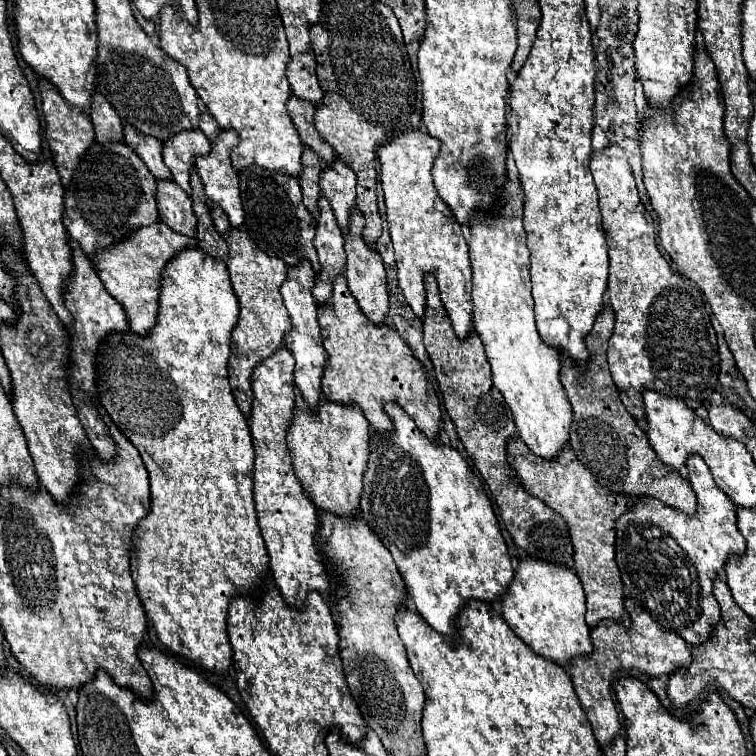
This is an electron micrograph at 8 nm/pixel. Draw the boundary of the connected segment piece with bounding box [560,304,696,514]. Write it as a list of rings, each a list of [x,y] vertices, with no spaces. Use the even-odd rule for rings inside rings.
[[[606,304],[594,322],[594,328],[584,338],[584,344],[590,352],[584,370],[566,354],[560,354],[562,356],[560,382],[570,398],[574,414],[570,426],[570,448],[576,452],[580,462],[594,474],[596,482],[602,484],[608,492],[618,494],[626,492],[630,496],[654,496],[664,504],[682,510],[684,514],[694,514],[696,496],[690,482],[656,456],[656,452],[648,442],[648,436],[620,402],[618,388],[612,382],[606,362],[606,348],[612,328],[614,328],[614,312]]]

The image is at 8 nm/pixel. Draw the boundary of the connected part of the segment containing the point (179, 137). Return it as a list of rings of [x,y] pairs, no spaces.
[[[182,130],[164,142],[162,160],[170,168],[174,182],[186,190],[186,194],[192,194],[188,178],[194,168],[194,160],[208,152],[208,148],[210,140],[200,130]]]

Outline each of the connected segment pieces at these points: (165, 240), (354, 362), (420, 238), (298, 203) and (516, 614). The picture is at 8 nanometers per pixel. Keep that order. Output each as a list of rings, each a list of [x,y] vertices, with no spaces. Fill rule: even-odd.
[[[156,222],[152,226],[142,226],[134,230],[126,240],[108,246],[108,250],[104,248],[92,258],[102,284],[122,304],[132,332],[146,334],[154,326],[158,314],[160,274],[168,260],[188,246],[196,246],[196,240],[170,230],[164,222]]]
[[[342,274],[334,280],[332,298],[326,304],[318,304],[318,324],[328,352],[328,364],[322,374],[322,394],[328,400],[360,406],[376,430],[392,430],[392,422],[382,406],[394,400],[430,440],[438,440],[442,418],[438,396],[426,368],[412,354],[408,342],[394,328],[388,328],[390,324],[378,326],[364,316]]]
[[[422,128],[406,130],[396,140],[390,140],[388,144],[382,144],[378,148],[380,182],[386,202],[386,220],[396,254],[398,284],[406,296],[406,302],[416,316],[424,316],[424,272],[432,272],[438,280],[444,308],[452,320],[458,338],[466,338],[472,330],[472,272],[462,226],[456,222],[446,202],[436,194],[434,178],[430,174],[438,152],[438,138],[430,136]]]
[[[248,166],[248,170],[238,172],[240,178],[240,198],[244,206],[244,228],[260,250],[268,256],[284,260],[288,266],[294,266],[300,260],[310,260],[312,268],[318,272],[320,262],[314,248],[314,230],[316,220],[302,204],[300,184],[294,176],[284,176],[282,172],[262,170],[260,166]]]
[[[522,556],[500,604],[508,626],[536,654],[560,666],[568,666],[572,658],[592,652],[590,628],[584,622],[586,598],[582,582],[574,570],[536,556]]]

